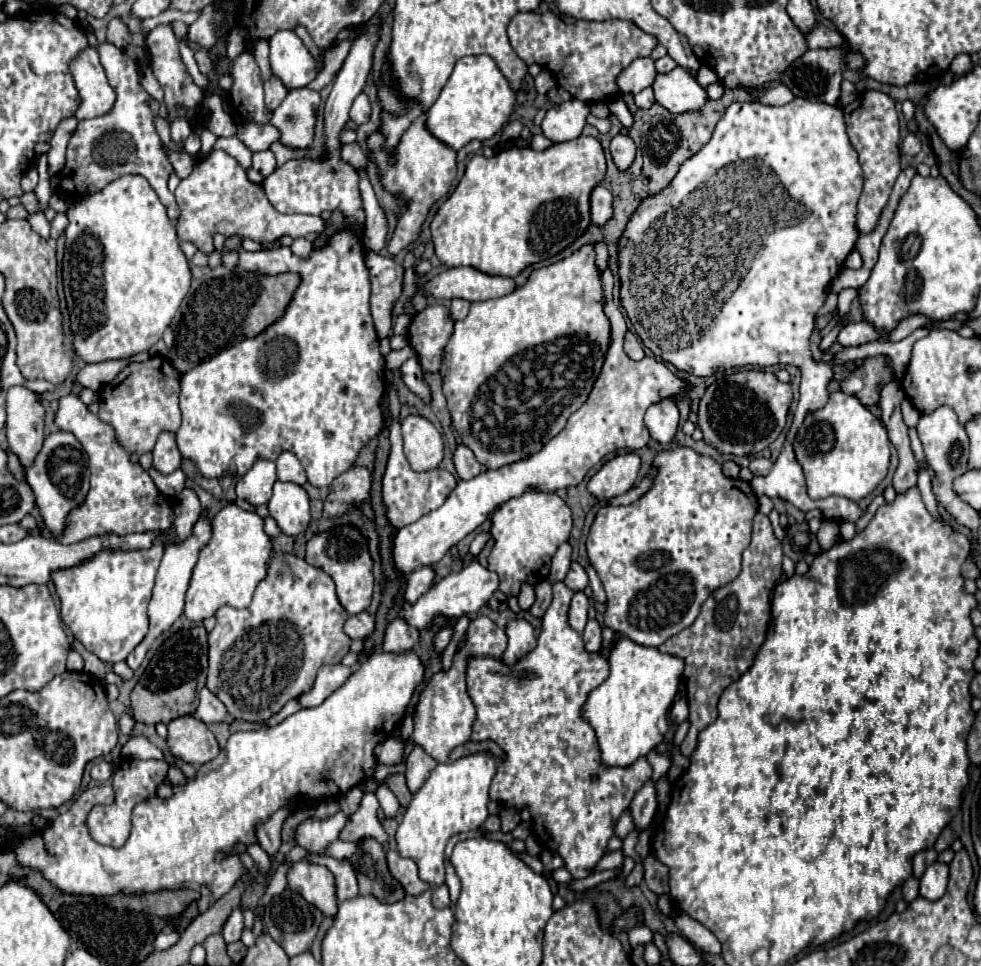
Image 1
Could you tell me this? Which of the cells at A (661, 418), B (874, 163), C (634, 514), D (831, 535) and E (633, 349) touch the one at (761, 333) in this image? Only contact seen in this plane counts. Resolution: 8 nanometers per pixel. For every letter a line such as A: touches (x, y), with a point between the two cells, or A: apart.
A: apart
B: touches (859, 165)
C: touches (752, 490)
D: touches (831, 520)
E: touches (638, 337)

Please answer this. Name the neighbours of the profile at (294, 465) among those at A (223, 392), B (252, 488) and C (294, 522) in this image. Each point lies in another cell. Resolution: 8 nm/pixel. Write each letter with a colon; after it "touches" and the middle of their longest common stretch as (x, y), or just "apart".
A: touches (297, 459)
B: touches (276, 470)
C: touches (291, 481)

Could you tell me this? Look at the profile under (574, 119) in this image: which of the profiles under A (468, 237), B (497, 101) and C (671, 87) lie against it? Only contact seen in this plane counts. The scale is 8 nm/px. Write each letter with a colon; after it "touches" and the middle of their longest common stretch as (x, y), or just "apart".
A: touches (567, 140)
B: apart
C: apart

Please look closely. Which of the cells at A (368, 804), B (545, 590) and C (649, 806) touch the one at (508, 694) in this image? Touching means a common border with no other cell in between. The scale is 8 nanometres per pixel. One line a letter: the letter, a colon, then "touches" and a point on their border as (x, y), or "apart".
A: apart
B: touches (550, 603)
C: touches (637, 791)

